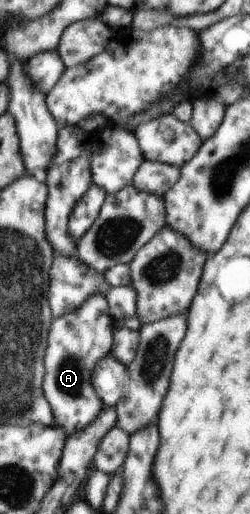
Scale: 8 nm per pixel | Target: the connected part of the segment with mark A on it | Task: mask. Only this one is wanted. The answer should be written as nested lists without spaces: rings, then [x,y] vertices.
[[[101,293],[90,296],[77,311],[54,320],[44,358],[43,388],[53,411],[54,422],[62,426],[68,436],[89,426],[104,407],[92,385],[92,370],[100,358],[111,352],[116,322],[105,295]]]

